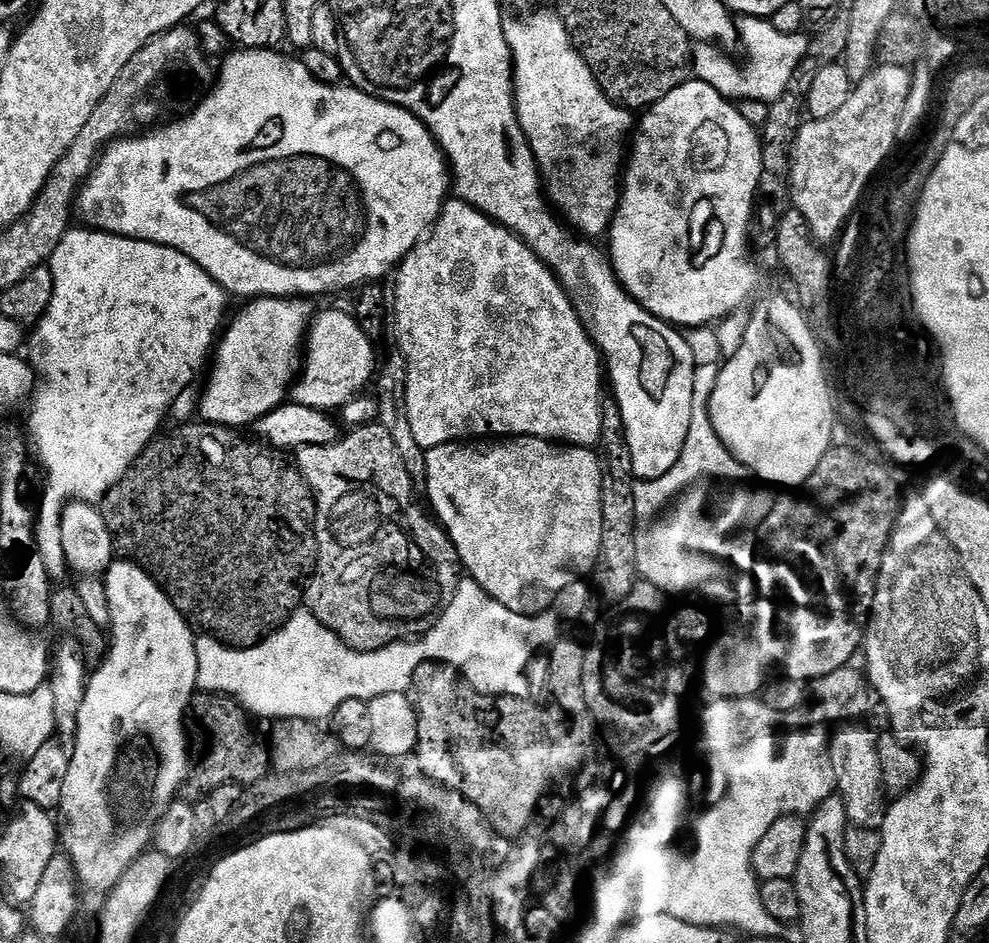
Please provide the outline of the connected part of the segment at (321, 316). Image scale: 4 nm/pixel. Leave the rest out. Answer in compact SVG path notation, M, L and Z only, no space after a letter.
M332 308L329 312L317 311L310 321L310 331L306 336L306 359L302 364L302 378L295 381L290 396L293 401L307 408L319 408L321 410L343 409L349 400L353 399L368 384L374 376L372 370L372 344L366 333L357 324L354 315L347 312L339 312Z

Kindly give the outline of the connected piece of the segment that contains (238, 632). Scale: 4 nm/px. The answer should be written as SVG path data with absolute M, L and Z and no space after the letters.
M207 422L181 423L173 428L173 432L165 431L148 444L124 477L112 485L104 499L99 501L98 507L112 535L115 551L122 554L123 559L137 564L143 572L147 572L160 585L160 589L172 599L172 605L182 613L197 633L211 636L230 648L250 648L276 629L282 628L292 617L292 613L301 607L305 581L312 575L316 564L313 524L318 500L312 495L312 484L304 479L295 463L287 464L277 449L255 439L247 440L246 437L240 436L244 434L235 428L225 428L223 424Z

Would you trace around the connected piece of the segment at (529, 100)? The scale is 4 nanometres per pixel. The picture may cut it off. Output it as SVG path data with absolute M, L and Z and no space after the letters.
M537 16L536 20L528 20L528 24L516 24L516 28L508 28L506 42L512 44L516 123L523 130L524 137L532 148L532 154L546 181L551 203L558 212L560 207L559 215L569 225L572 223L577 228L577 233L607 233L612 223L612 213L618 207L618 181L622 176L620 147L624 144L624 133L632 128L628 117L616 112L617 108L612 108L612 105L600 96L600 92L596 91L596 85L589 79L583 64L580 64L580 60L577 60L568 48L564 31L561 31L559 24L551 23L550 18L542 19Z

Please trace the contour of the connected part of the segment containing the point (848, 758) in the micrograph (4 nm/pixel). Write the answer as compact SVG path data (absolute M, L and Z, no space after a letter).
M840 726L831 733L828 742L830 762L836 775L836 792L844 801L849 821L857 828L876 828L885 811L885 801L880 801L880 792L885 791L882 766L878 754L878 736L864 726Z

